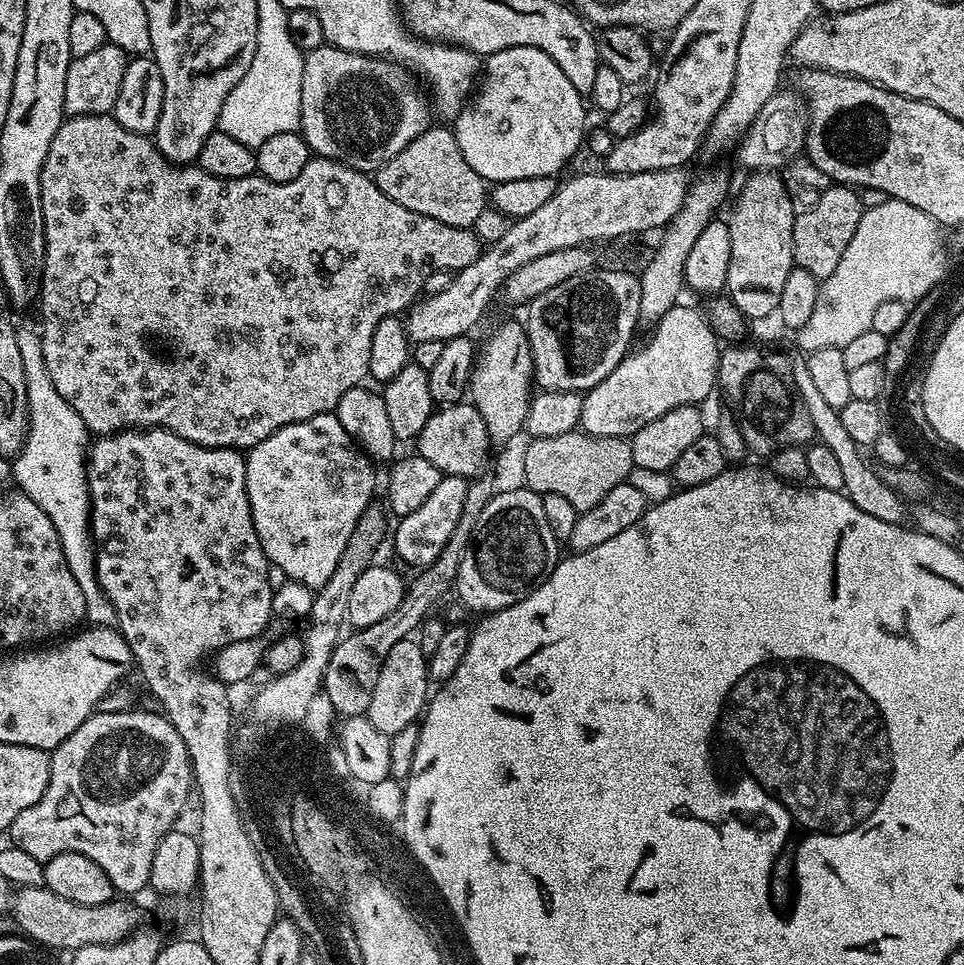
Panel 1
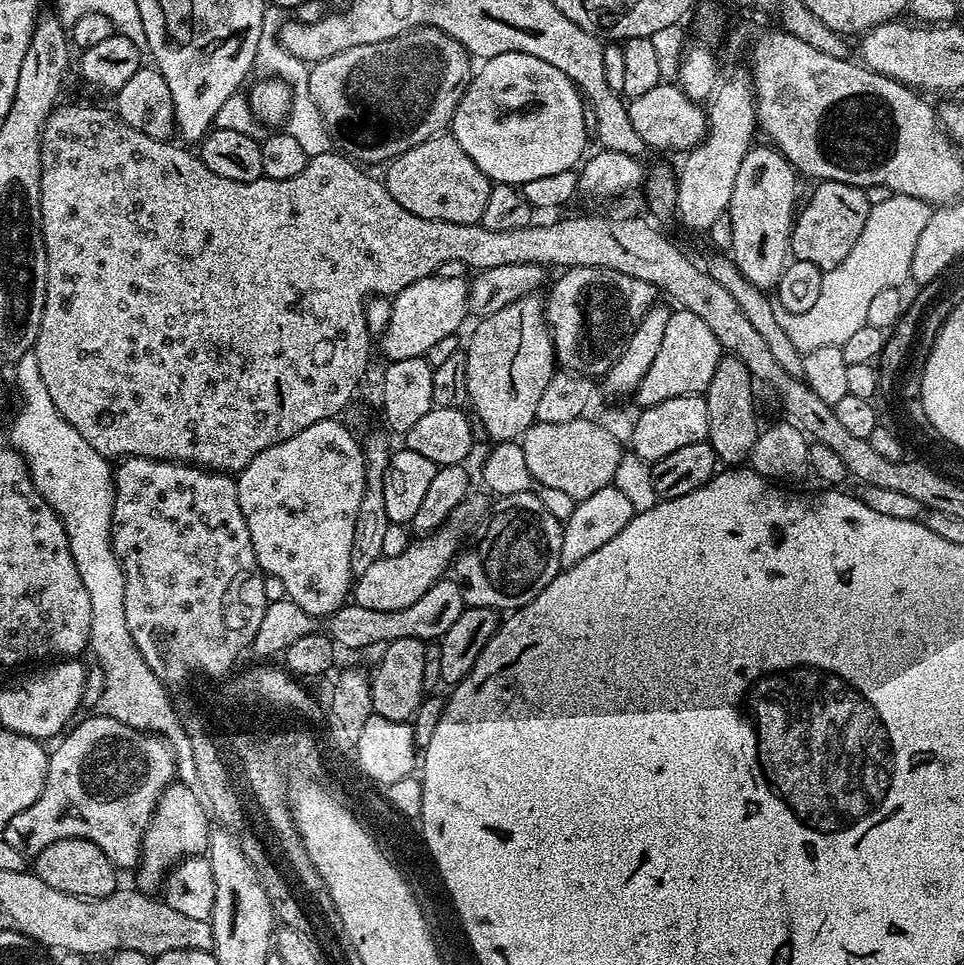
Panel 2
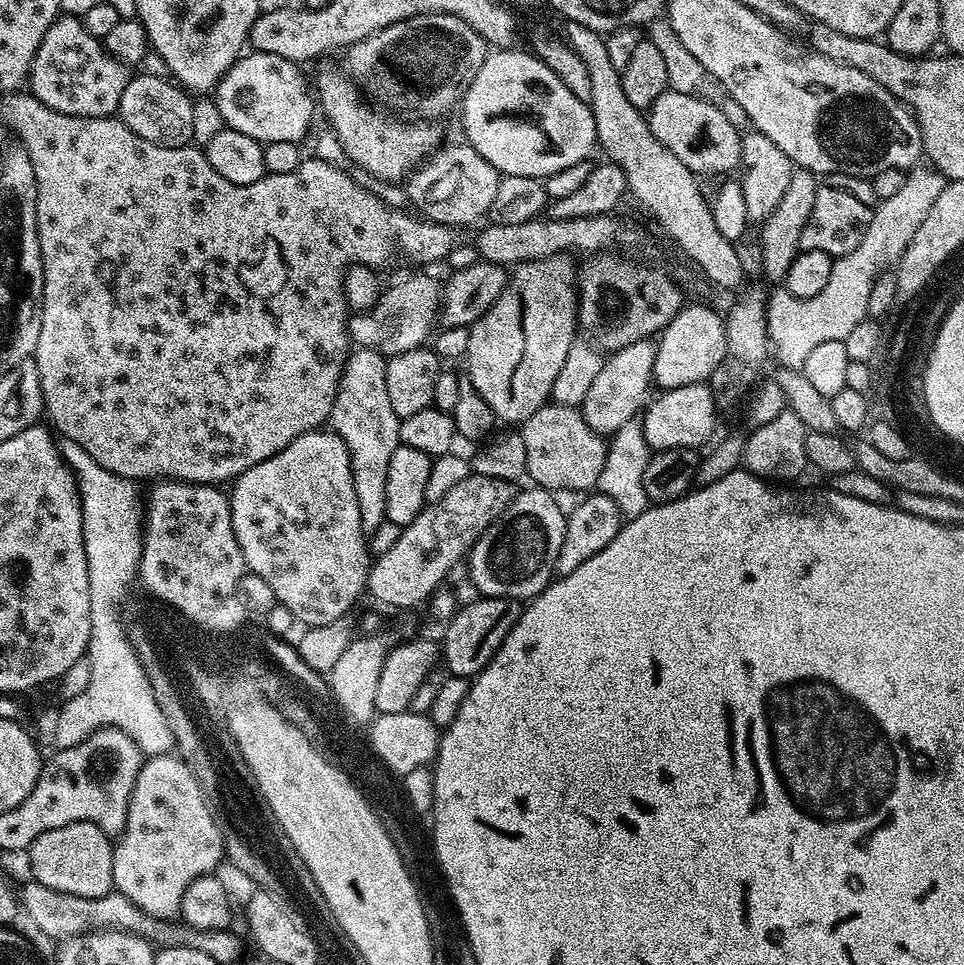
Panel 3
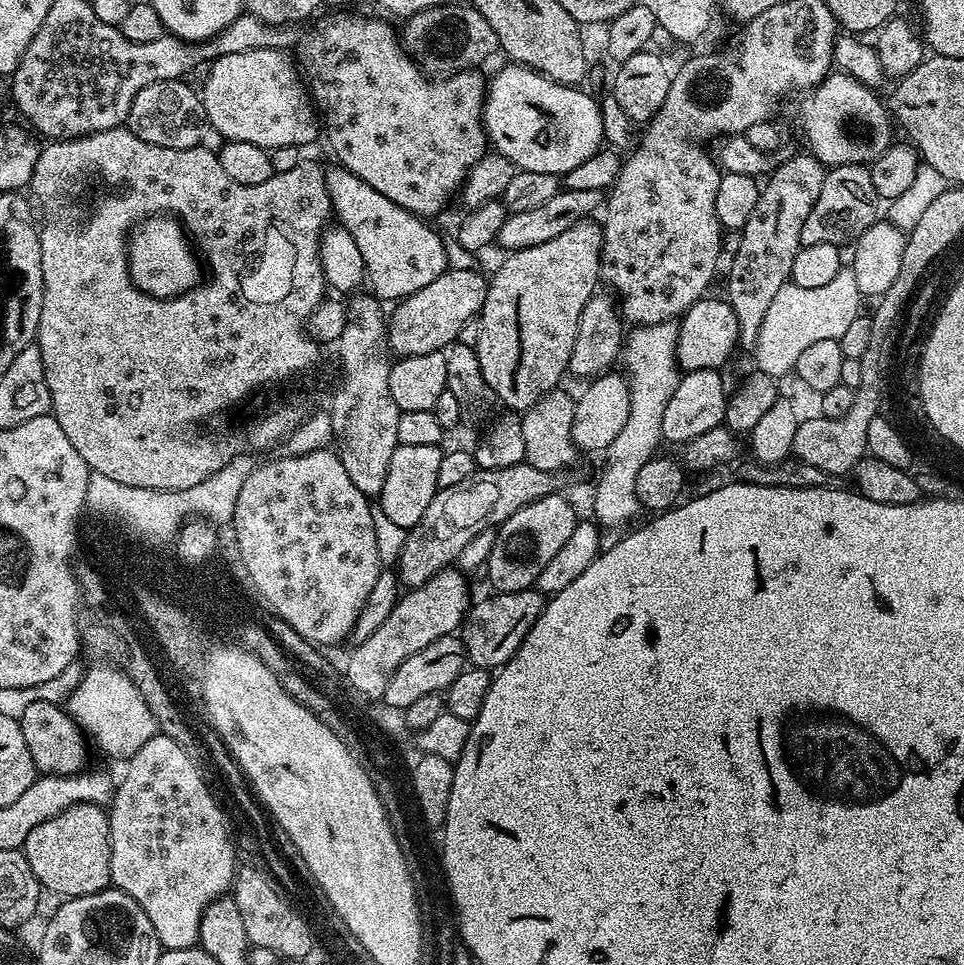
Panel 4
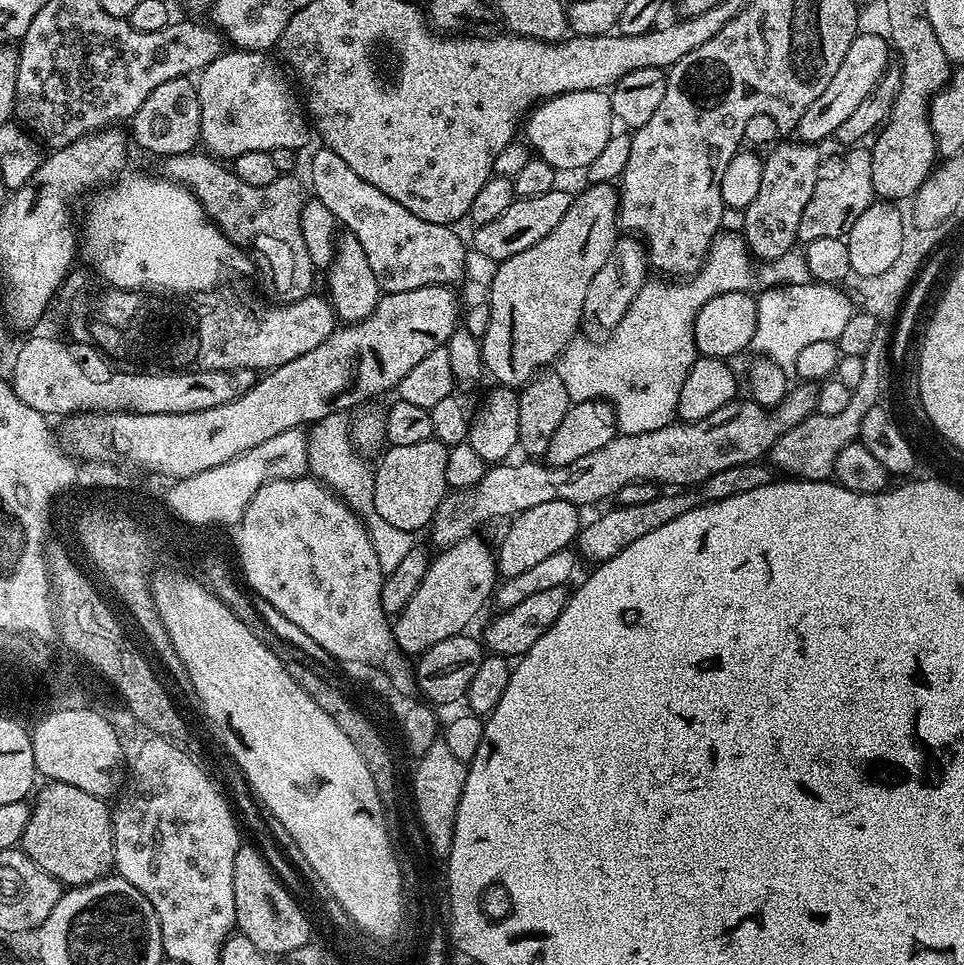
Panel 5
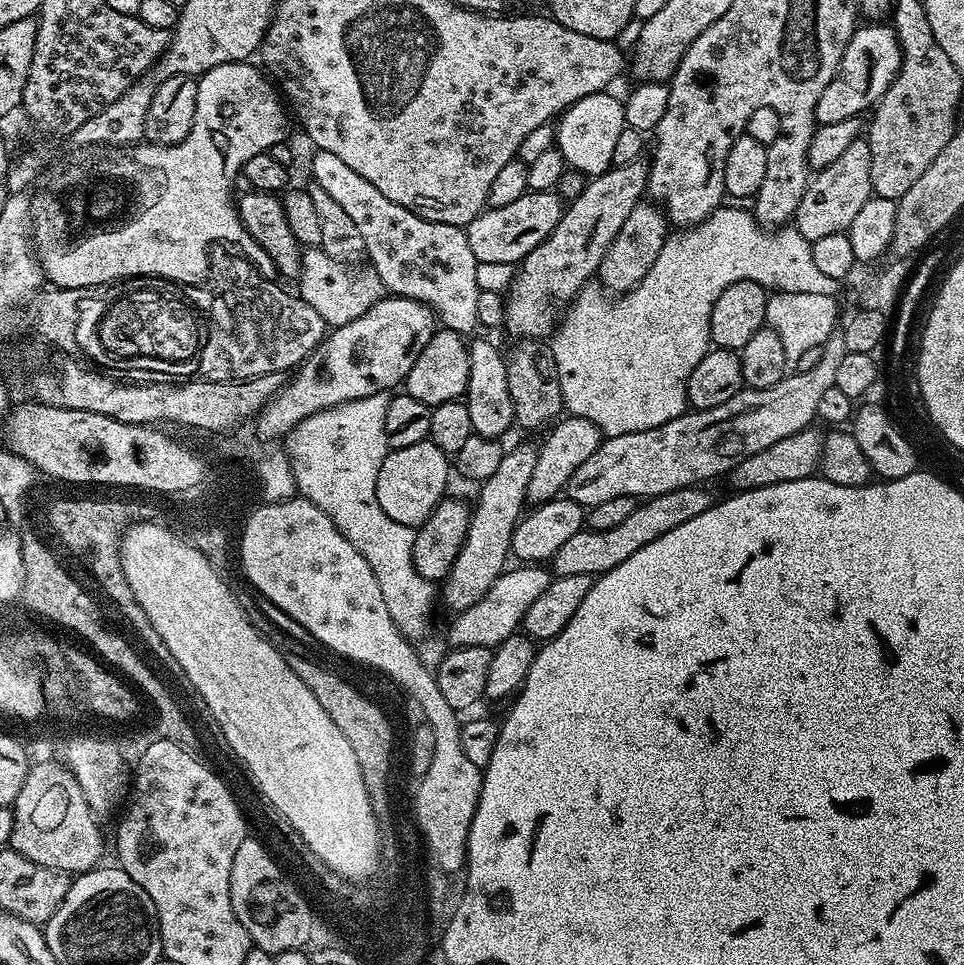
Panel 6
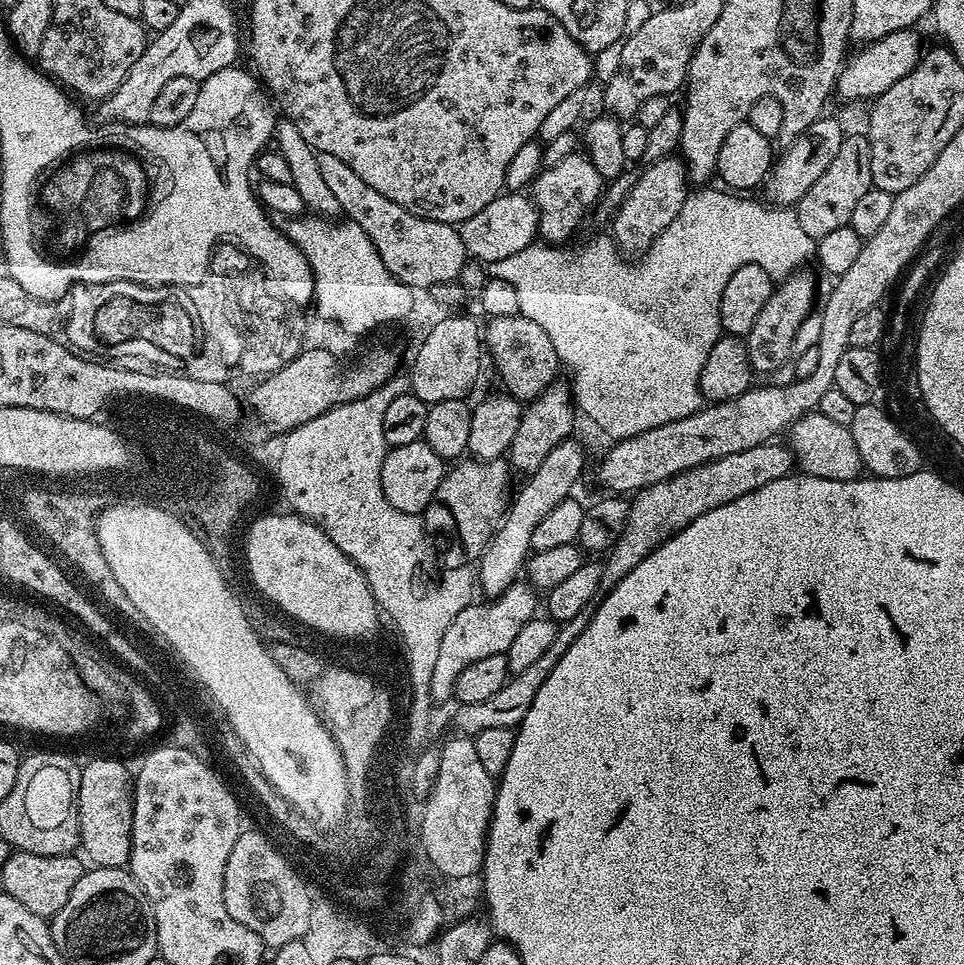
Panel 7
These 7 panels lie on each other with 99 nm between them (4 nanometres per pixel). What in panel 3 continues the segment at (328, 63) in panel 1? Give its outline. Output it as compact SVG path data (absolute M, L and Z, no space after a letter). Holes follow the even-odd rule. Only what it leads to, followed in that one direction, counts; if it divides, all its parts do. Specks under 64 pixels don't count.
M431 12L394 22L373 36L367 36L365 40L351 45L346 52L346 68L357 85L369 97L377 96L381 105L393 104L397 113L424 122L436 122L441 119L439 116L446 115L455 104L457 107L463 101L470 82L474 82L478 70L482 70L482 62L486 62L489 51L489 44L482 38L482 34L478 34L478 30L474 30L474 26L466 26L466 22L462 22L462 18L454 18L454 14Z

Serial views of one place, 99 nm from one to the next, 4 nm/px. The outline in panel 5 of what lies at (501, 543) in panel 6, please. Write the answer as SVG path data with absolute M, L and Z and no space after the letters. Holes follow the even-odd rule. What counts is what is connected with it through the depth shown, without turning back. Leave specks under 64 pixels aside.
M480 534L467 536L454 546L437 551L431 557L428 569L418 586L418 590L414 590L412 598L406 602L406 606L395 617L392 624L392 636L396 639L396 647L400 649L401 653L416 658L430 646L438 646L438 642L446 642L446 638L461 635L467 629L464 627L483 610L484 603L487 600L489 603L493 599L497 587L496 554L493 545L488 545L480 537Z

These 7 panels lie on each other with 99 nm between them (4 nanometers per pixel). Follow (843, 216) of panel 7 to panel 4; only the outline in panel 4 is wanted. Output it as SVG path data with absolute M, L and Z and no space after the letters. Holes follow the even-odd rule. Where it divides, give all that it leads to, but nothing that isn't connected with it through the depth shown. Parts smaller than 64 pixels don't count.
M837 164L829 167L824 173L818 202L814 202L814 210L810 210L806 226L802 226L801 245L814 246L818 242L830 242L837 246L851 245L871 224L876 223L876 204L880 203L881 198L874 190L871 167L862 164Z

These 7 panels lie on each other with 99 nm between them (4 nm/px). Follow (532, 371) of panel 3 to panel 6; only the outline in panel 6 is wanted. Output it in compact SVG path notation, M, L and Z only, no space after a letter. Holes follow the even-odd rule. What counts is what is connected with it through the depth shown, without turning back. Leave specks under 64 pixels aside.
M639 159L591 177L584 189L567 201L558 226L524 256L507 289L503 327L508 328L512 338L551 337L558 327L562 309L576 299L591 276L593 279L599 273L606 250L610 250L614 238L618 238L618 230L622 230L622 222L630 218L630 210L645 199L647 187L648 166Z

